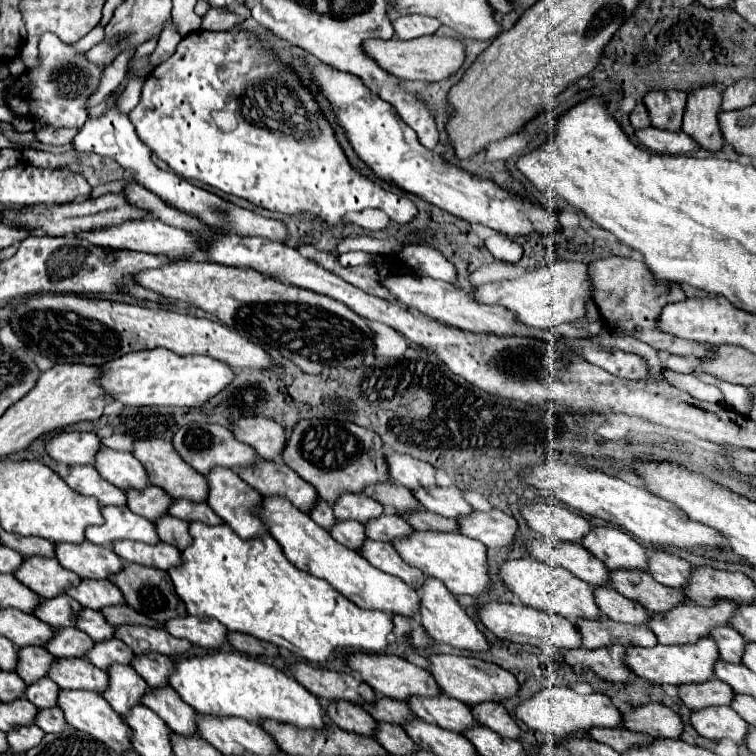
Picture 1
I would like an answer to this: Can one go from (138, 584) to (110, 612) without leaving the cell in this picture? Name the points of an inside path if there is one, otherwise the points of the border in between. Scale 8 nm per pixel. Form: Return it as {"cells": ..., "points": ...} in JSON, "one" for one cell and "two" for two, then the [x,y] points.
{"cells":"two","points":[[126,605],[129,605],[131,608],[134,608],[137,612],[140,612],[142,615],[148,616],[151,620],[154,620],[161,626]]}

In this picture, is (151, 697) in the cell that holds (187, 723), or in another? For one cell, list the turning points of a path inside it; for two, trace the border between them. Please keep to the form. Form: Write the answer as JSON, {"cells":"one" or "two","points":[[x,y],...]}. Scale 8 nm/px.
{"cells":"one","points":[[181,725],[158,704]]}

